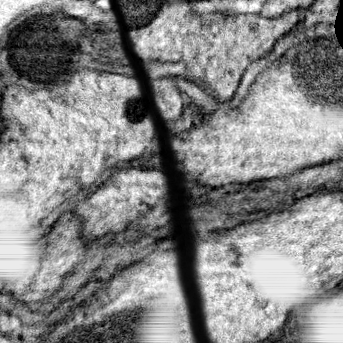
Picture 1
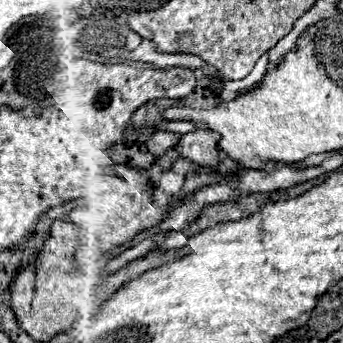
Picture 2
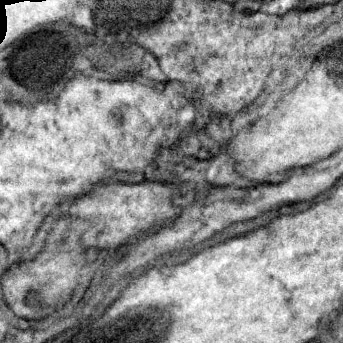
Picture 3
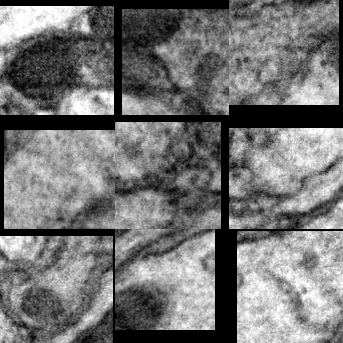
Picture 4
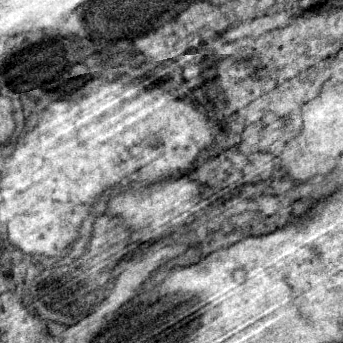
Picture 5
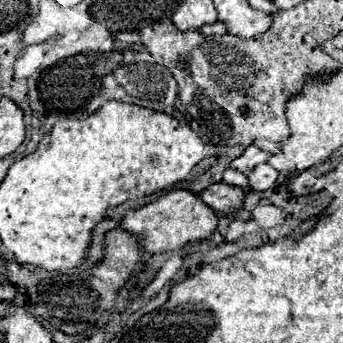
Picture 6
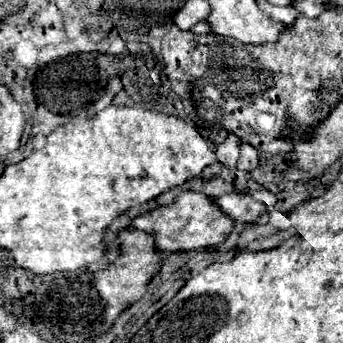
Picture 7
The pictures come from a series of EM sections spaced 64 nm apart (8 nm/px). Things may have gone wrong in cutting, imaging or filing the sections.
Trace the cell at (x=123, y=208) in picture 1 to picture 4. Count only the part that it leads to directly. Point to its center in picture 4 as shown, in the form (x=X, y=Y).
(x=117, y=220)

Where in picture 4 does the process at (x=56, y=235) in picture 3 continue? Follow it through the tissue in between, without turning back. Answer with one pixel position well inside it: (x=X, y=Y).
(x=43, y=301)

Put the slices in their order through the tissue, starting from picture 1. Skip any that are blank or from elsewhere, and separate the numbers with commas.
1, 2, 3, 4, 5, 6, 7

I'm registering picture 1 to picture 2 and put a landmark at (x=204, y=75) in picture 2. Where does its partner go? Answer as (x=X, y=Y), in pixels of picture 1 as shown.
(x=190, y=98)

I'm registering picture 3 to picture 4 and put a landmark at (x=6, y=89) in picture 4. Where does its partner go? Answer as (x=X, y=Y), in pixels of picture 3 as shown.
(x=7, y=83)

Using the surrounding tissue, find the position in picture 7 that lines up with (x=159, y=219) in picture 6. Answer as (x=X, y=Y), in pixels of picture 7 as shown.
(x=162, y=221)

